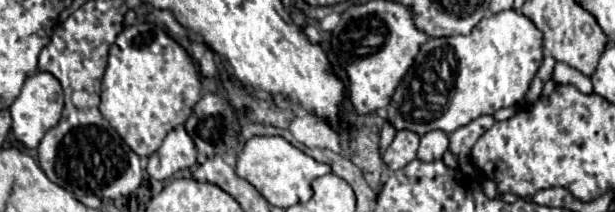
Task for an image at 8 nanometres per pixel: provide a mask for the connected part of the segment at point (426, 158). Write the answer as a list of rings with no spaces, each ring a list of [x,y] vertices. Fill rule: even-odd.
[[[431,130],[431,134],[421,136],[417,158],[423,162],[433,162],[439,160],[447,148],[449,148],[449,136],[443,134],[443,130]]]

